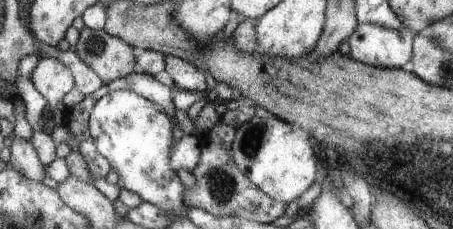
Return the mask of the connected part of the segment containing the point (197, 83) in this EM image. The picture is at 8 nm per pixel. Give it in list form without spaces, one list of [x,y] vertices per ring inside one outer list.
[[[168,55],[165,58],[165,70],[174,80],[174,85],[182,90],[196,93],[208,89],[206,73],[181,58]]]

